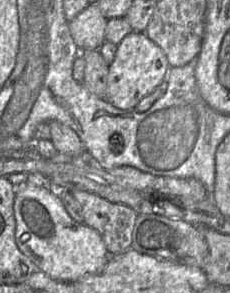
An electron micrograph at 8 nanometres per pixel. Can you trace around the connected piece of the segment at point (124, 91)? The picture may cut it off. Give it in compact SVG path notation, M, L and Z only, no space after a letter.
M132 32L117 45L113 62L108 66L105 99L121 110L131 110L165 80L170 65L163 50L143 32Z

